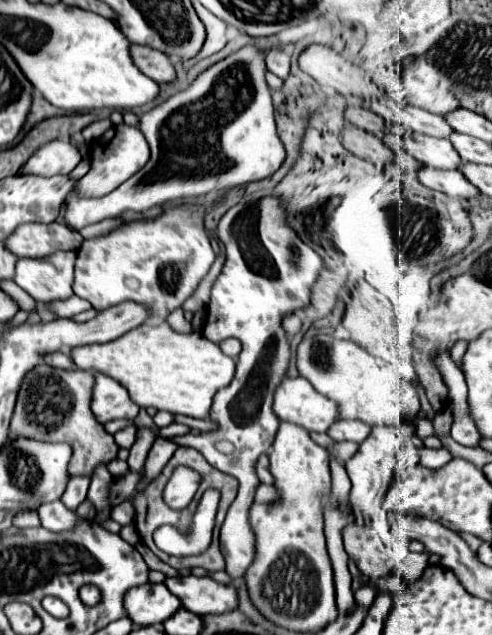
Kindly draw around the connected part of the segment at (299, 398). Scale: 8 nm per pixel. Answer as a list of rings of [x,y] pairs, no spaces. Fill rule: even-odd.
[[[283,377],[279,389],[275,389],[273,409],[281,421],[291,421],[317,433],[325,433],[339,413],[337,403],[317,393],[303,377]]]

